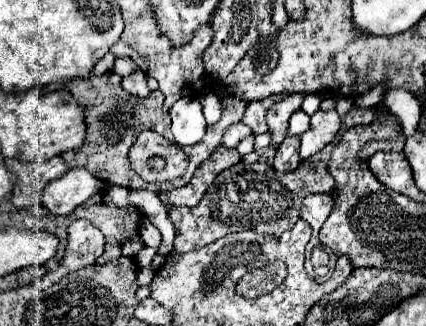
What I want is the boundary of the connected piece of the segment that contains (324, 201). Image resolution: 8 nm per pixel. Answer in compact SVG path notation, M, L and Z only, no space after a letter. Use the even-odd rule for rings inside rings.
M311 194L311 196L305 196L303 198L303 208L301 208L301 218L307 220L313 228L313 236L306 246L306 258L305 258L305 269L308 275L315 279L317 278L312 269L312 264L310 262L311 248L319 244L319 228L325 224L325 220L329 218L331 214L331 208L333 208L333 196L331 194Z

